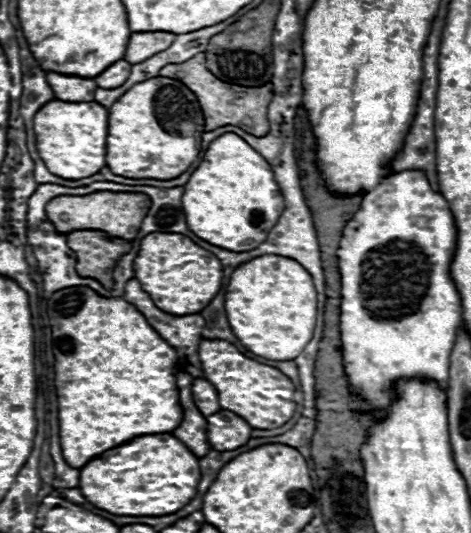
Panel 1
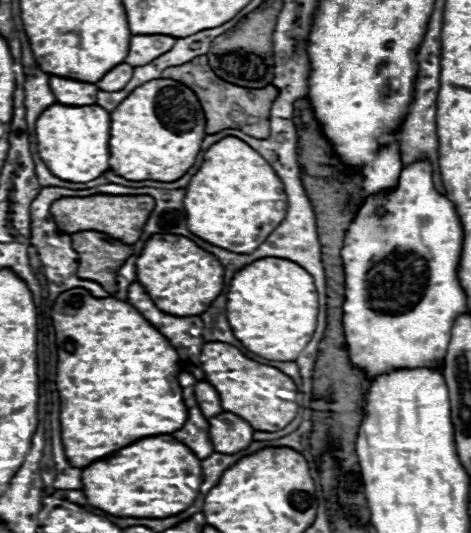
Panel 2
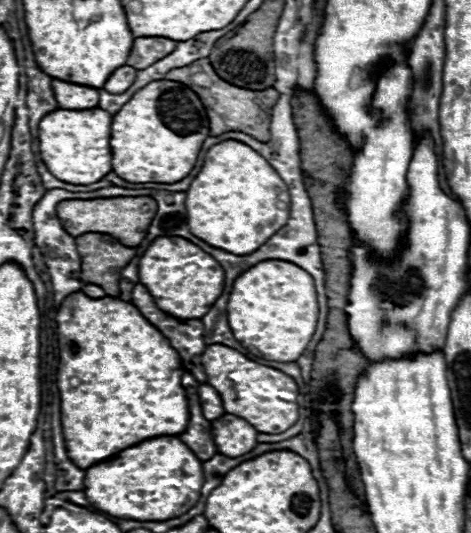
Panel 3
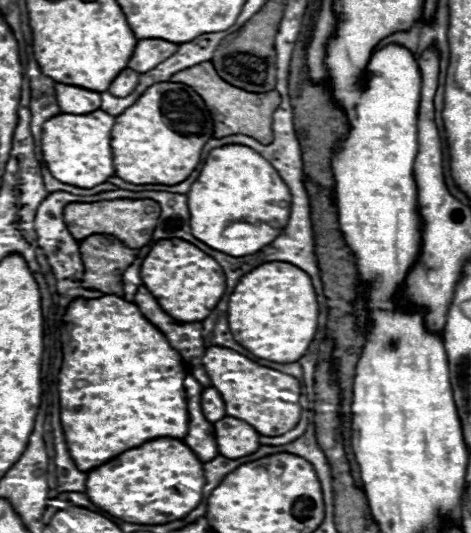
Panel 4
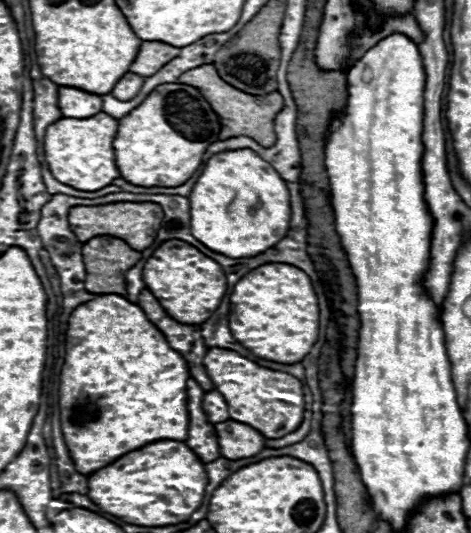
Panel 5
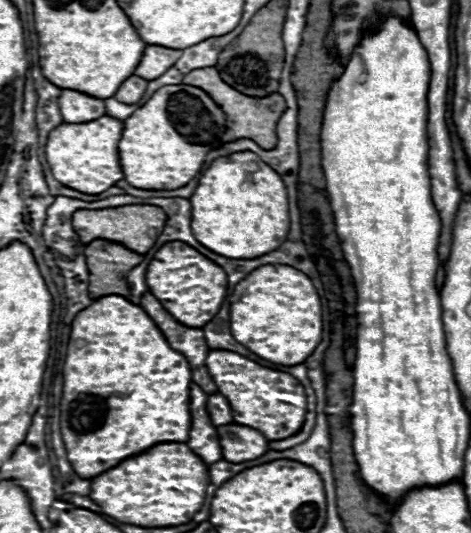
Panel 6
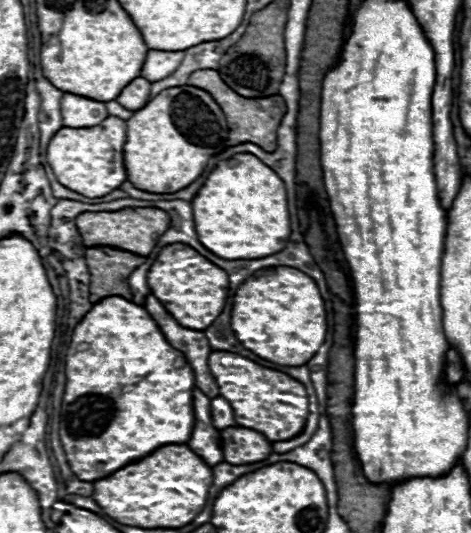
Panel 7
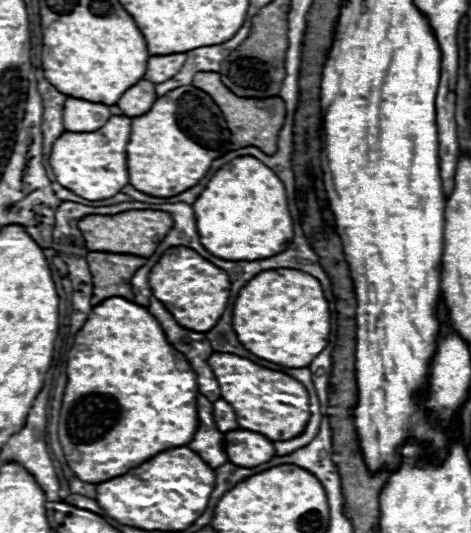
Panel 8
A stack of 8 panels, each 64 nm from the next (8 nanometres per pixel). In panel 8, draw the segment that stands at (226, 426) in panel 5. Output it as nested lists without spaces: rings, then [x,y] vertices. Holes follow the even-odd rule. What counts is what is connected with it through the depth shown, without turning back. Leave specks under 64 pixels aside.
[[[232,430],[226,432],[226,456],[228,462],[234,466],[260,466],[276,456],[274,444],[266,440],[266,436],[258,436],[256,432],[246,432],[246,430]]]

